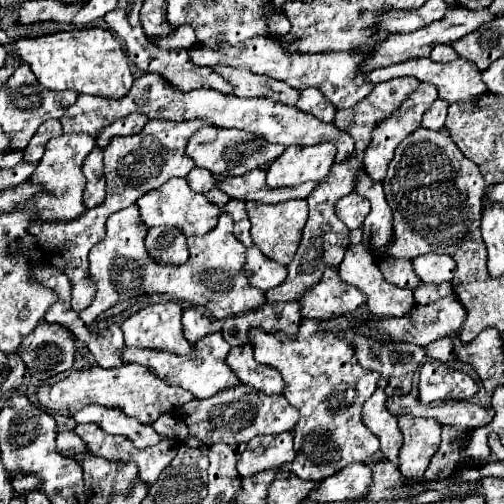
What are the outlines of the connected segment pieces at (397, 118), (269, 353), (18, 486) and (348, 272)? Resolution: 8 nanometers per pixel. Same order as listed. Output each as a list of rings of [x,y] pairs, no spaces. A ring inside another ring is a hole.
[[[420,83],[420,87],[418,89],[414,89],[404,101],[402,101],[402,105],[394,111],[394,115],[390,115],[390,117],[386,117],[382,123],[378,123],[378,127],[374,129],[374,133],[372,133],[372,141],[370,141],[370,145],[368,145],[368,149],[366,149],[366,153],[364,153],[364,169],[368,171],[368,175],[374,179],[374,181],[382,181],[384,179],[384,175],[386,175],[386,169],[388,169],[388,163],[392,161],[392,157],[394,157],[394,149],[410,135],[410,133],[414,133],[418,127],[420,127],[420,121],[422,121],[422,115],[424,115],[424,111],[434,103],[434,99],[438,99],[438,91],[434,89],[434,85],[422,85]]]
[[[302,319],[298,333],[292,337],[254,329],[250,331],[250,343],[254,347],[254,359],[274,367],[282,375],[286,383],[282,395],[300,411],[300,421],[292,431],[296,459],[284,465],[282,471],[290,471],[300,479],[322,481],[350,463],[368,461],[378,451],[378,437],[360,419],[364,401],[378,387],[378,373],[358,365],[350,341],[324,331],[316,319]]]
[[[14,477],[12,479],[12,487],[16,489],[18,495],[26,495],[36,491],[34,485],[38,485],[38,477]]]
[[[354,245],[354,247],[350,247],[350,249],[346,251],[346,257],[344,257],[342,265],[340,265],[340,277],[342,277],[346,283],[358,287],[360,291],[364,291],[364,293],[368,295],[368,303],[366,303],[366,305],[368,305],[368,309],[370,309],[374,315],[378,315],[378,317],[408,315],[410,309],[414,307],[412,291],[410,291],[410,289],[400,289],[400,287],[396,287],[396,285],[390,285],[390,283],[382,277],[376,259],[374,259],[366,249],[362,249],[362,245]]]

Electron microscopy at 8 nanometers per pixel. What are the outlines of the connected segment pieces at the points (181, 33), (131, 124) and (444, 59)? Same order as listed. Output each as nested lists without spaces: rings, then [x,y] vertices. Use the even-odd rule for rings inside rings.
[[[182,25],[178,27],[170,37],[148,37],[148,39],[156,44],[160,45],[160,49],[190,49],[192,43],[196,43],[196,35],[194,35],[194,29],[188,27],[188,25]]]
[[[134,113],[130,117],[122,117],[118,121],[114,121],[114,125],[108,125],[106,129],[102,129],[102,133],[98,133],[98,147],[100,149],[106,149],[106,145],[110,145],[110,139],[112,137],[118,137],[118,135],[136,135],[142,131],[142,127],[146,125],[146,117],[140,115],[140,113]]]
[[[436,45],[432,49],[432,55],[430,55],[432,61],[438,61],[438,63],[448,63],[448,61],[454,61],[458,59],[456,51],[450,47],[450,45]]]

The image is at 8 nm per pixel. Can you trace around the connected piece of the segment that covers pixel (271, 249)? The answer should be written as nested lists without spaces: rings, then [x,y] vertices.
[[[292,199],[276,205],[266,205],[266,203],[256,203],[250,201],[246,203],[246,213],[252,223],[252,239],[254,245],[272,261],[288,265],[294,259],[294,253],[300,245],[302,239],[302,229],[308,219],[308,203],[306,199]]]

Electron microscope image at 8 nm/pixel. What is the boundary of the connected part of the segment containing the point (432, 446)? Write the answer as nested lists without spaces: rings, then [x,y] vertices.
[[[400,415],[398,427],[404,435],[404,445],[400,449],[400,473],[406,479],[422,477],[430,459],[438,451],[442,427],[434,419],[418,419],[410,415]]]

